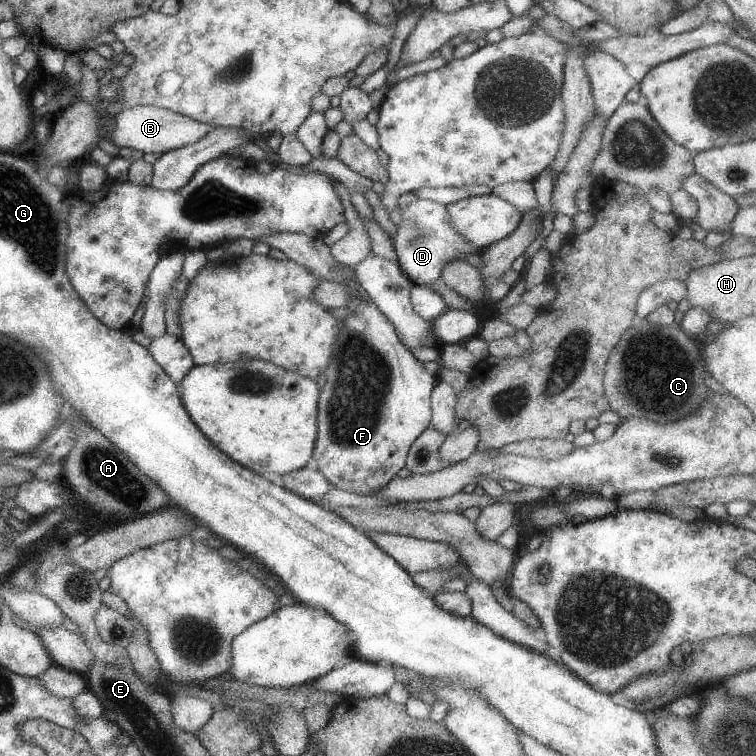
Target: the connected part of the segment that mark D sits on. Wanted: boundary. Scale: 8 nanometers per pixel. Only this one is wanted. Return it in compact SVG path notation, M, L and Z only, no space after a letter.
M418 199L399 211L402 215L396 236L392 238L398 255L400 268L411 278L414 284L430 287L433 281L442 276L444 264L450 260L464 260L464 256L480 253L456 228L450 224L448 207L430 199Z

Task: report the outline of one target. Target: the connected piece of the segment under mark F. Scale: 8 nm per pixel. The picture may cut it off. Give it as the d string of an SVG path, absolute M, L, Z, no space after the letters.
M276 232L269 236L260 236L257 242L265 242L271 248L278 248L287 258L306 266L320 281L346 282L346 288L352 296L348 306L341 313L344 328L336 338L332 353L332 362L326 369L326 384L319 394L317 412L317 439L313 458L318 462L320 471L332 484L362 496L374 494L384 488L396 473L405 466L408 451L412 443L426 428L431 426L431 394L438 382L414 357L399 339L394 325L378 310L378 307L361 291L351 267L336 262L330 254L323 237L309 237L302 233Z

